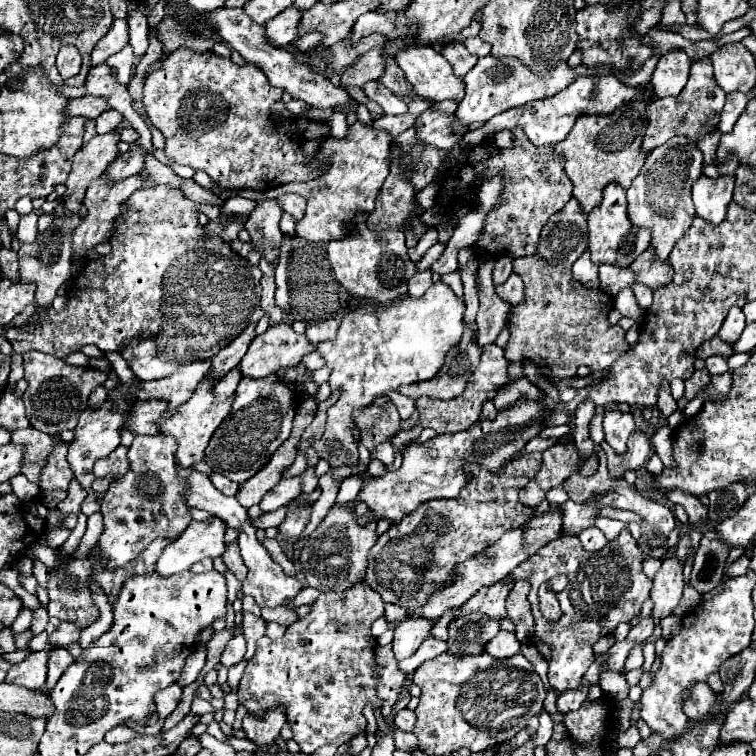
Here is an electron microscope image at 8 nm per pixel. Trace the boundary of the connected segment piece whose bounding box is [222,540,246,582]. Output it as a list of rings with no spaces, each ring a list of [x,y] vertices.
[[[236,540],[230,542],[230,544],[226,544],[226,552],[224,552],[222,558],[224,558],[226,568],[242,582],[246,578],[246,566],[242,562],[242,556],[238,554],[238,542]]]

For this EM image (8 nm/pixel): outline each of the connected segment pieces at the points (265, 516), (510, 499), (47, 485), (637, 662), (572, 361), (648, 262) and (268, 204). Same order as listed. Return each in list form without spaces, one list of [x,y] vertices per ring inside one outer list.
[[[288,505],[280,507],[276,511],[264,512],[261,517],[256,520],[250,519],[252,525],[256,529],[267,529],[270,527],[278,527],[284,520]]]
[[[530,452],[522,458],[516,458],[502,470],[502,474],[478,474],[466,490],[454,500],[438,500],[438,502],[426,502],[426,506],[418,506],[410,518],[404,518],[398,526],[390,526],[382,536],[378,536],[376,544],[372,546],[368,554],[368,568],[364,582],[376,590],[384,602],[400,604],[406,610],[414,610],[414,606],[422,606],[422,602],[434,592],[434,586],[440,586],[450,578],[450,570],[454,564],[464,562],[466,558],[472,558],[474,552],[482,552],[484,548],[492,546],[506,530],[514,530],[524,526],[528,520],[534,518],[534,510],[530,506],[524,506],[518,500],[518,492],[536,476],[536,472],[542,466],[542,454]]]
[[[56,436],[56,446],[52,450],[52,454],[48,456],[48,464],[42,472],[42,480],[40,480],[40,488],[42,490],[54,490],[54,488],[66,488],[74,474],[70,470],[70,464],[66,460],[66,442],[60,440],[60,436]]]
[[[642,642],[642,644],[636,644],[636,646],[630,650],[630,654],[628,654],[628,658],[626,658],[624,672],[626,672],[626,670],[630,670],[630,668],[642,668],[642,664],[644,664],[642,648],[644,648],[644,642]]]
[[[538,254],[526,256],[526,258],[516,258],[514,272],[518,276],[522,276],[522,280],[524,280],[526,300],[520,306],[516,306],[508,318],[508,326],[512,332],[510,342],[506,346],[506,360],[510,362],[510,380],[524,378],[522,358],[532,358],[538,364],[540,372],[542,372],[540,362],[546,360],[552,376],[562,380],[562,378],[576,376],[576,370],[580,366],[588,366],[594,372],[606,370],[606,368],[610,368],[610,362],[614,362],[616,358],[626,354],[626,350],[628,350],[628,344],[624,342],[626,332],[620,326],[612,326],[608,322],[608,314],[614,308],[614,300],[602,288],[586,288],[582,282],[578,282],[572,276],[570,266],[554,266],[554,264],[546,262],[544,258],[538,258]]]
[[[650,248],[642,256],[638,256],[628,270],[638,274],[636,284],[646,284],[652,290],[658,290],[658,286],[666,286],[666,282],[670,282],[674,274],[670,258],[662,260]]]
[[[258,200],[256,202],[256,208],[250,214],[244,228],[250,232],[250,238],[256,242],[260,252],[262,252],[262,240],[272,240],[272,242],[282,240],[282,232],[278,228],[280,216],[282,216],[282,208],[276,200]]]

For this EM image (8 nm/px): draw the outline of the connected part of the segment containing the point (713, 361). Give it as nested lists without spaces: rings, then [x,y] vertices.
[[[710,356],[710,358],[706,358],[706,368],[710,370],[712,376],[724,374],[728,370],[728,358],[724,358],[724,356]]]

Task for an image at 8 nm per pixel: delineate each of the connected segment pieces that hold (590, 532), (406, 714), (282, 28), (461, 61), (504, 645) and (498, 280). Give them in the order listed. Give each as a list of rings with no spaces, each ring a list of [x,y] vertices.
[[[594,526],[582,530],[582,532],[578,534],[578,538],[580,538],[582,548],[588,550],[588,552],[598,552],[598,550],[602,550],[602,548],[608,544],[608,540],[604,538],[604,534],[602,534],[598,528],[594,528]]]
[[[400,710],[396,716],[396,728],[402,732],[412,732],[414,730],[414,712],[412,710]]]
[[[290,6],[282,14],[272,18],[272,22],[266,24],[266,34],[270,42],[278,48],[286,48],[298,36],[300,18],[302,18],[302,10],[296,6]]]
[[[452,40],[452,42],[446,42],[442,46],[442,56],[448,58],[450,66],[454,66],[454,74],[458,78],[464,78],[468,74],[470,68],[474,68],[474,64],[478,62],[478,56],[470,54],[464,46],[464,42],[460,40]]]
[[[500,630],[490,642],[486,642],[484,650],[494,658],[508,658],[508,656],[514,656],[520,652],[520,642],[516,640],[514,632]]]
[[[502,256],[502,258],[496,260],[494,272],[492,272],[494,284],[504,284],[508,280],[508,276],[512,274],[512,260],[514,258],[510,258],[510,256]]]

